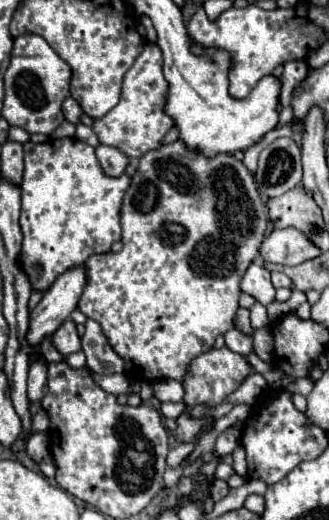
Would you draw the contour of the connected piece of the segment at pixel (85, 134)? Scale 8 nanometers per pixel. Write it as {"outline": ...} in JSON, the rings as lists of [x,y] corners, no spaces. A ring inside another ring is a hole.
{"outline":[[[78,124],[76,126],[76,138],[82,140],[82,142],[86,142],[86,144],[90,144],[90,146],[94,146],[94,148],[100,144],[98,142],[98,136],[94,134],[94,130],[88,128],[88,126],[84,126],[84,124]]]}

